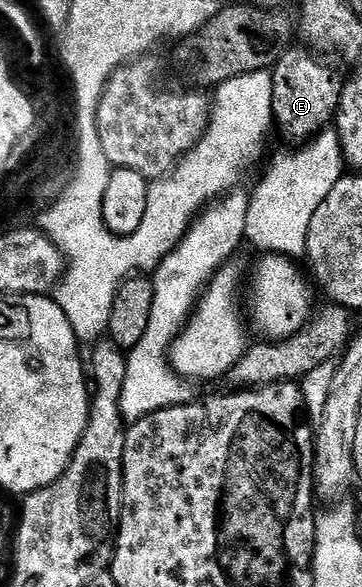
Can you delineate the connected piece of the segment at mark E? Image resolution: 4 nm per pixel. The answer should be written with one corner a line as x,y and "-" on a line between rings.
292,45
270,70
273,81
273,123
291,145
306,141
324,130
334,120
339,110
339,99
343,95
344,76
318,63
314,57
306,46

